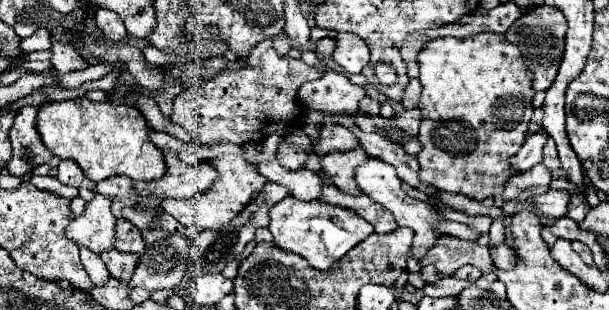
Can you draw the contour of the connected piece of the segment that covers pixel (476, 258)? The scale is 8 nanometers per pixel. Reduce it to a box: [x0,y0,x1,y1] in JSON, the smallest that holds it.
[420,237,492,277]

